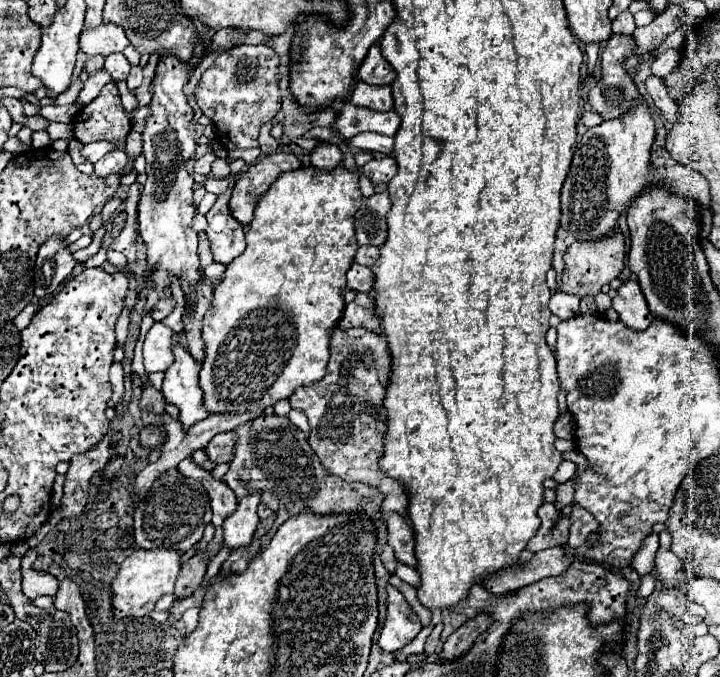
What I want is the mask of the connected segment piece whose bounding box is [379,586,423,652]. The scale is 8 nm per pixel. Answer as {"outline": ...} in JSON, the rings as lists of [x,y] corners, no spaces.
{"outline":[[[389,586],[387,588],[387,620],[383,624],[383,632],[379,636],[379,646],[385,652],[397,652],[405,644],[409,644],[419,632],[421,622],[411,606],[405,602],[403,594]]]}

